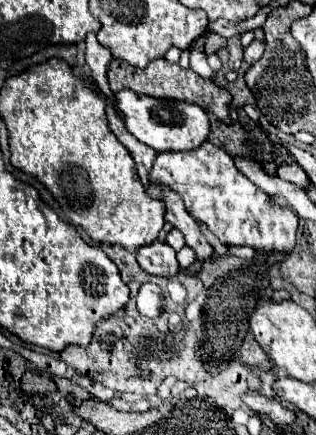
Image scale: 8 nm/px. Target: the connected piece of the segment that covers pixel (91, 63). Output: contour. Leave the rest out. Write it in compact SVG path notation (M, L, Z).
M90 32L90 34L86 36L86 66L90 68L90 72L92 72L92 76L94 76L98 87L114 104L114 110L116 110L118 117L124 120L124 117L116 108L116 100L110 90L110 86L108 86L108 78L106 78L106 72L108 72L108 64L110 64L110 62L112 62L112 54L106 52L106 48L98 44L96 34Z

